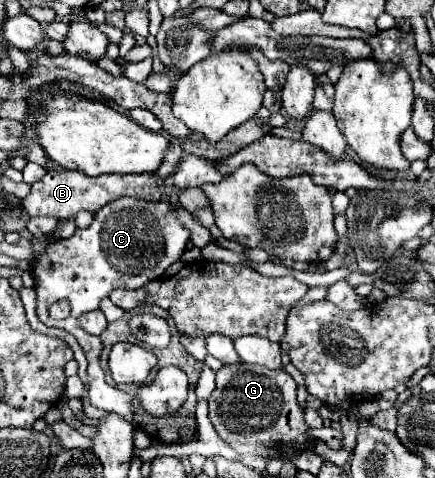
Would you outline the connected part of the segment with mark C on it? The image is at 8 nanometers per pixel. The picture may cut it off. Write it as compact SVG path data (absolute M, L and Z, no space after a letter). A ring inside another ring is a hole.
M119 197L101 207L87 229L77 229L73 237L47 245L45 253L35 261L33 273L37 291L37 317L47 327L61 327L71 333L85 351L89 361L87 379L91 405L103 411L115 411L123 415L129 423L133 423L133 395L127 395L105 383L105 375L99 365L99 355L103 349L101 339L85 333L77 325L77 317L81 313L99 309L99 301L117 287L139 289L149 281L161 277L167 267L181 257L187 241L189 231L175 219L167 201L147 203L145 199L137 197ZM61 299L69 301L71 313L67 319L51 319L49 307Z

